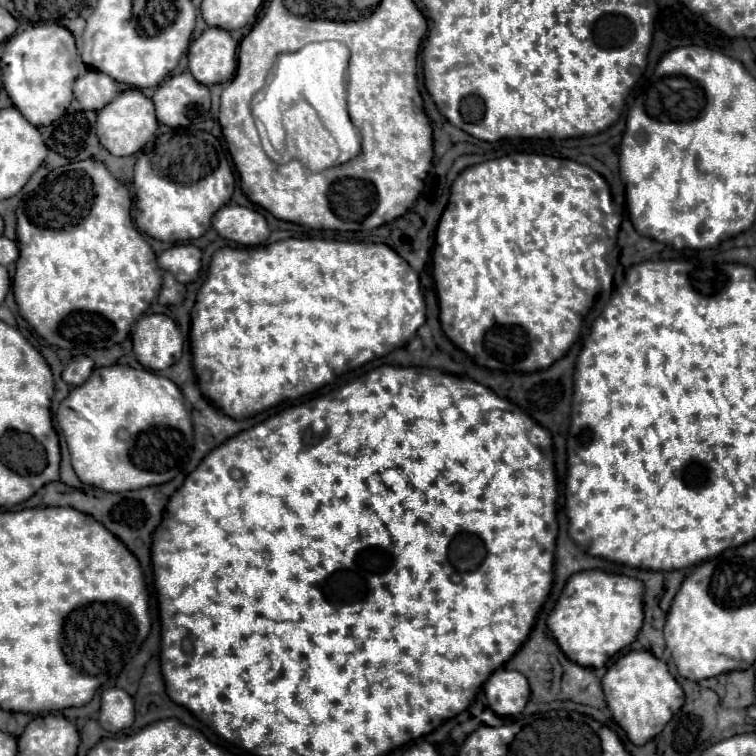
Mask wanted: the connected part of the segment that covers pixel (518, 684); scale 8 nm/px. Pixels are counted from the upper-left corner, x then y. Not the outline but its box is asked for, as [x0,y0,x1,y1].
[485,669,531,717]

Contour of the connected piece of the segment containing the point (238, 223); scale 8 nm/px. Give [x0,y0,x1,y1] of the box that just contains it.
[213,203,269,245]

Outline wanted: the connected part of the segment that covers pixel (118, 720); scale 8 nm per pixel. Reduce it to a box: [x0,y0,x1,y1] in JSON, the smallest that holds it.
[99,689,135,733]

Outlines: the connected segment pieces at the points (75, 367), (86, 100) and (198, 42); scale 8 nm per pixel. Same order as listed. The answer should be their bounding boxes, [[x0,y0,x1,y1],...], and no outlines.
[[63,355,95,385],[73,71,117,111],[187,27,237,85]]

